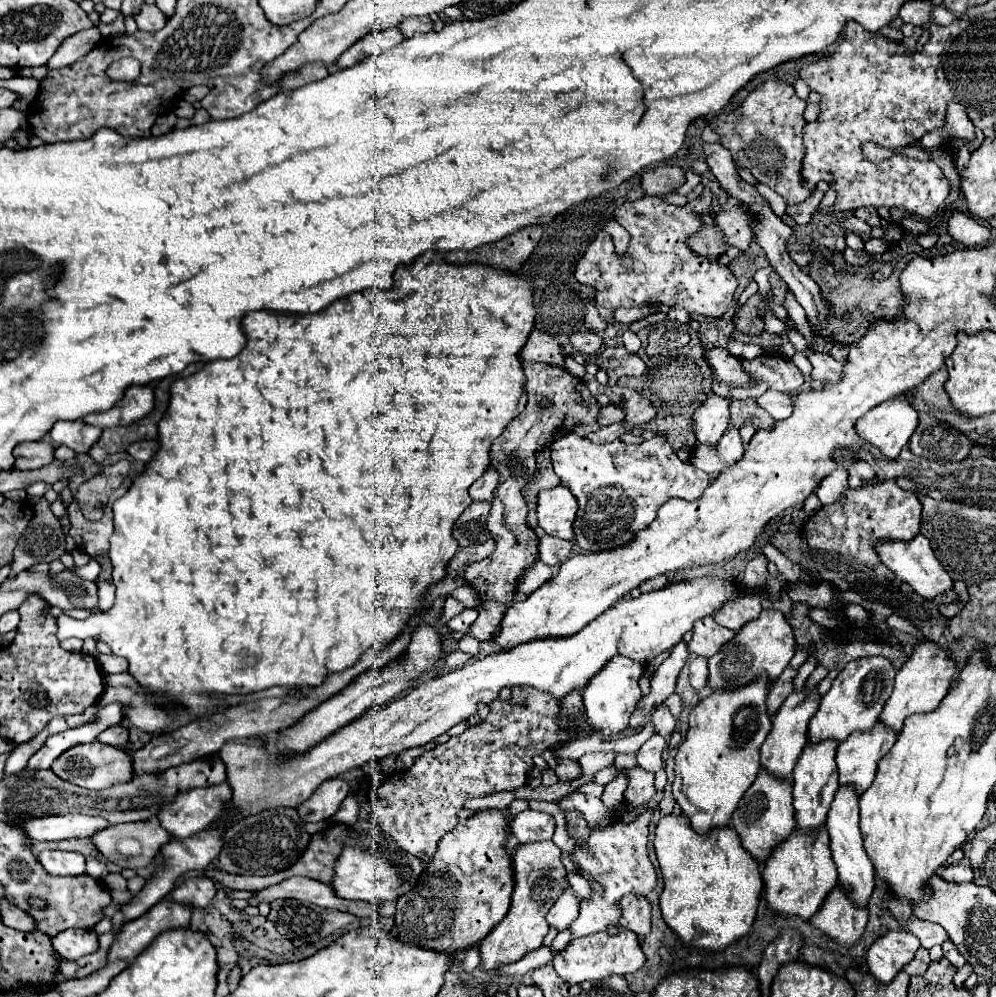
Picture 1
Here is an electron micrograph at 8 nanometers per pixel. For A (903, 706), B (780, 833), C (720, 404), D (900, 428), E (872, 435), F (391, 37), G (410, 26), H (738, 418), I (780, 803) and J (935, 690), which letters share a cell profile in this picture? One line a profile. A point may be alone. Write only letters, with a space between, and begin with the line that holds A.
A J
B I
C
D E
F
G
H

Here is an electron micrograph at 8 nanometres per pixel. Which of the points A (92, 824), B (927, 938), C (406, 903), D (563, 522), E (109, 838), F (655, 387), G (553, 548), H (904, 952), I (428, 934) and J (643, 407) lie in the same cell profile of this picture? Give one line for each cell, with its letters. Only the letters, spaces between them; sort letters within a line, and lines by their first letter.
A
B
C I
D
E
F
G
H
J

